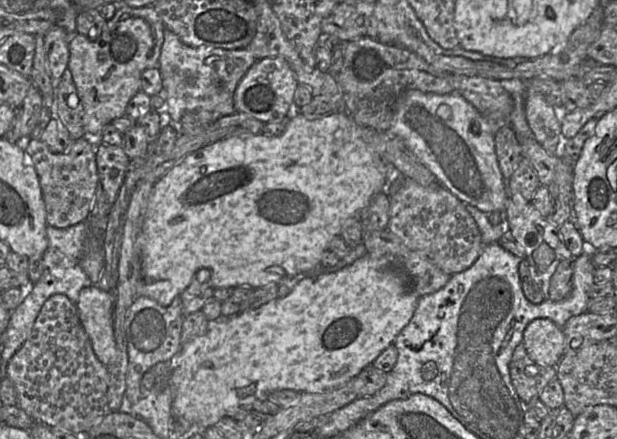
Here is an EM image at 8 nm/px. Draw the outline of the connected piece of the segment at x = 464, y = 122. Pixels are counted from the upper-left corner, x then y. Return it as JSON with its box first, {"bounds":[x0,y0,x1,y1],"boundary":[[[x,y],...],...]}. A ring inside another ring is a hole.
{"bounds":[385,89,508,213],"boundary":[[[416,89],[404,92],[395,104],[391,125],[385,132],[401,138],[407,148],[435,175],[438,182],[465,205],[472,205],[484,213],[506,209],[508,181],[504,179],[499,167],[495,134],[492,133],[487,119],[458,91],[444,95]],[[474,122],[479,124],[478,133],[474,133],[471,129]]]}

